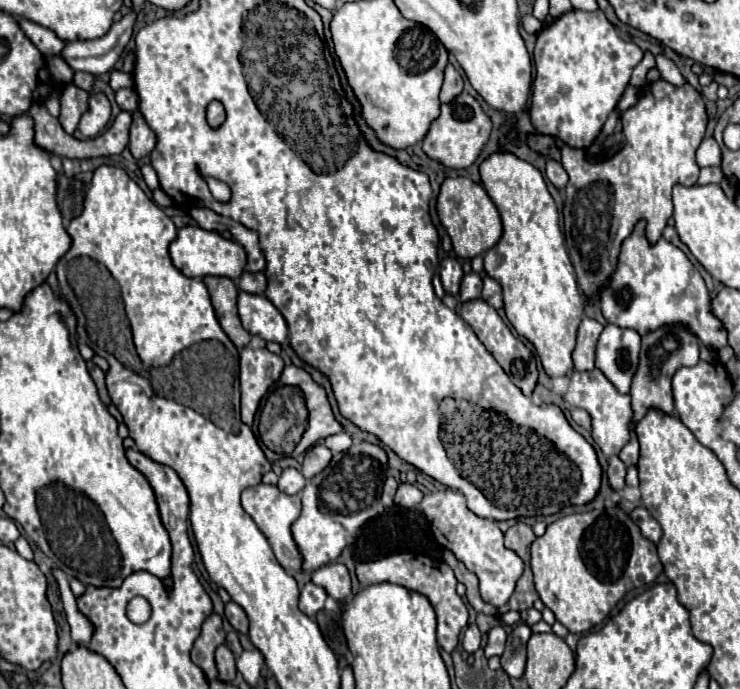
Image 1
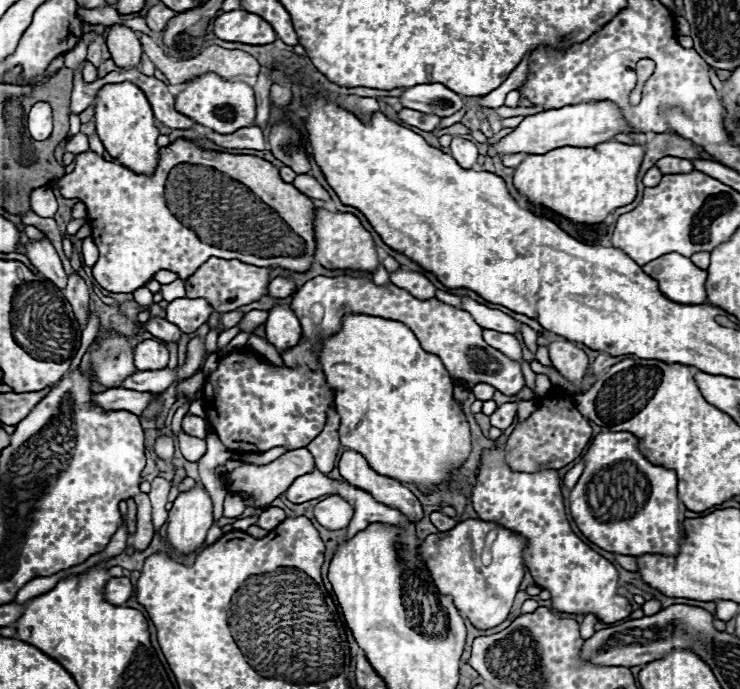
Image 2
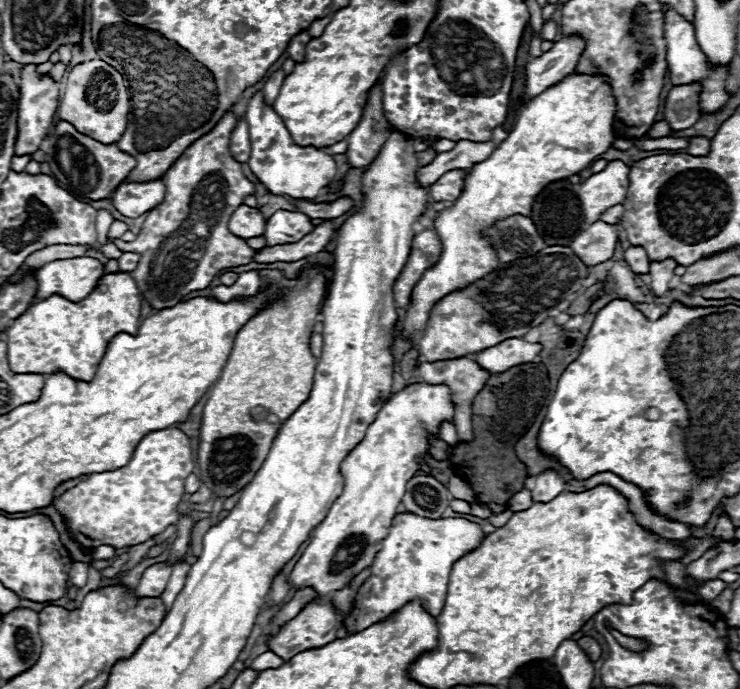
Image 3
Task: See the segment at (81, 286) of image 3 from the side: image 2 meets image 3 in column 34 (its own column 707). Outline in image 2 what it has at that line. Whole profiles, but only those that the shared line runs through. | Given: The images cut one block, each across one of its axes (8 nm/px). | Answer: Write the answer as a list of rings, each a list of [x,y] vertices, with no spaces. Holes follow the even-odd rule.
[[[680,254],[660,256],[642,266],[648,276],[658,280],[660,292],[678,304],[706,302],[708,272],[698,268],[690,258]]]

